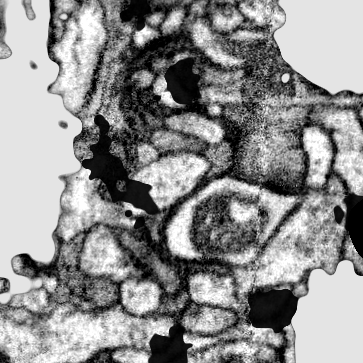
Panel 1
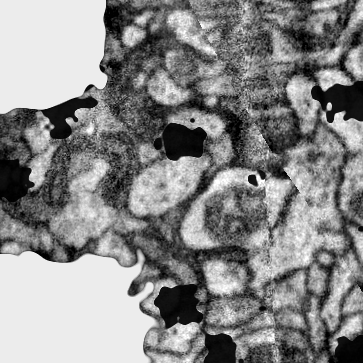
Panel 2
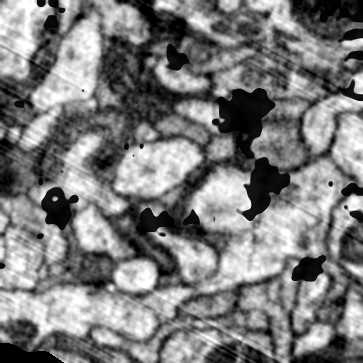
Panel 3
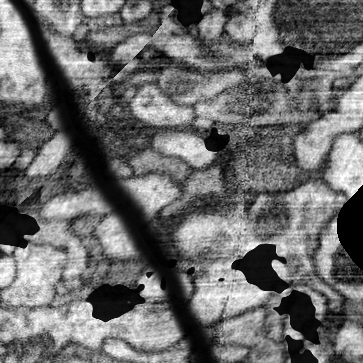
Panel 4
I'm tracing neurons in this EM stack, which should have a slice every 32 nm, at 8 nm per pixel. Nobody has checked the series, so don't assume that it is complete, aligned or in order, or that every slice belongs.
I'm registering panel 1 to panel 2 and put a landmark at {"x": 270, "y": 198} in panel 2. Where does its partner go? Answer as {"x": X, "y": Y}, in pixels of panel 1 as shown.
{"x": 262, "y": 213}

